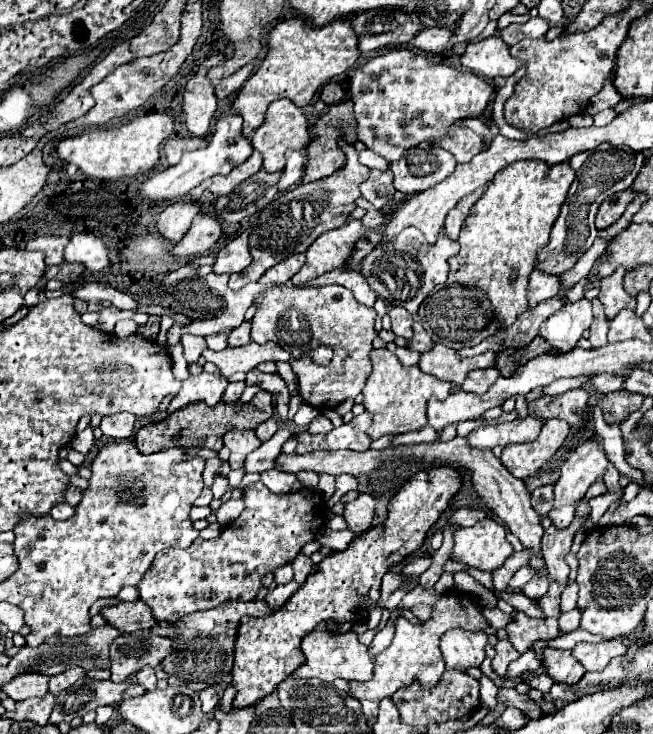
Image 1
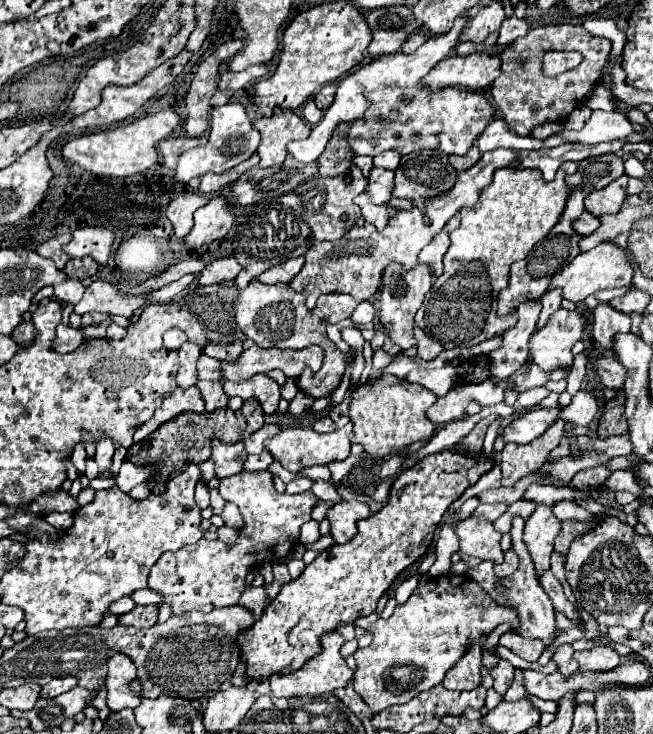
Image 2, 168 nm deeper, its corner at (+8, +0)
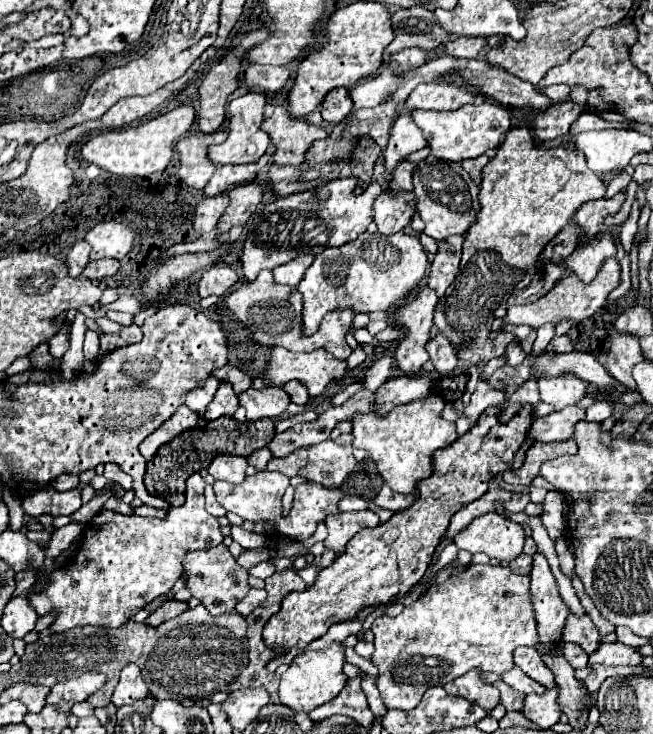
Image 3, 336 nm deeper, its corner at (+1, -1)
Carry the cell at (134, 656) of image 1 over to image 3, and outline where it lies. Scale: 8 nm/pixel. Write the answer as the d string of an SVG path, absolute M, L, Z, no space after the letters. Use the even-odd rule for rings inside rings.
M125 665L125 669L121 671L119 683L115 687L115 693L111 697L115 707L123 707L123 705L131 705L139 699L147 699L149 691L147 685L141 677L141 669L137 665Z

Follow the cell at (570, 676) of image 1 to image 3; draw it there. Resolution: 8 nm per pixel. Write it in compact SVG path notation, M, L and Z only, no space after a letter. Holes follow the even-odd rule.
M565 643L565 657L571 663L573 669L581 669L587 665L587 653L581 649L581 645L573 645L573 643Z

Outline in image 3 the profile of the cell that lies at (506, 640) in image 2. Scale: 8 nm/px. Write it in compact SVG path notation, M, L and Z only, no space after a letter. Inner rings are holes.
M521 647L521 649L515 649L513 659L515 659L515 665L517 665L519 669L523 669L531 679L539 681L539 683L545 685L547 689L553 689L553 687L555 687L553 673L545 667L545 663L541 661L539 653L535 651L535 647Z

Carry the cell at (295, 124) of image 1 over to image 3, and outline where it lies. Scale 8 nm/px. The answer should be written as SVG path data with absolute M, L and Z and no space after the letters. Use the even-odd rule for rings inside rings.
M283 105L275 107L275 113L263 121L261 129L275 145L273 161L277 165L299 165L307 147L315 139L327 137L323 127L315 127L303 119L293 119Z

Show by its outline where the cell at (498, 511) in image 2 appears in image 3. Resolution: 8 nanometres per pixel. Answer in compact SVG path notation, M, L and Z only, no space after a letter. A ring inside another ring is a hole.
M513 493L511 501L507 501L503 507L505 507L505 513L511 515L511 513L521 513L525 509L525 505L529 503L529 495L523 495L523 493Z

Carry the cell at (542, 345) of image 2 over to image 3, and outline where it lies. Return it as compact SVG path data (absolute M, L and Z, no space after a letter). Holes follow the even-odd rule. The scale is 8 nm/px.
M565 373L559 377L547 377L543 375L539 379L539 393L541 401L555 405L555 409L563 409L567 405L577 403L585 395L587 383L575 377L573 373Z

